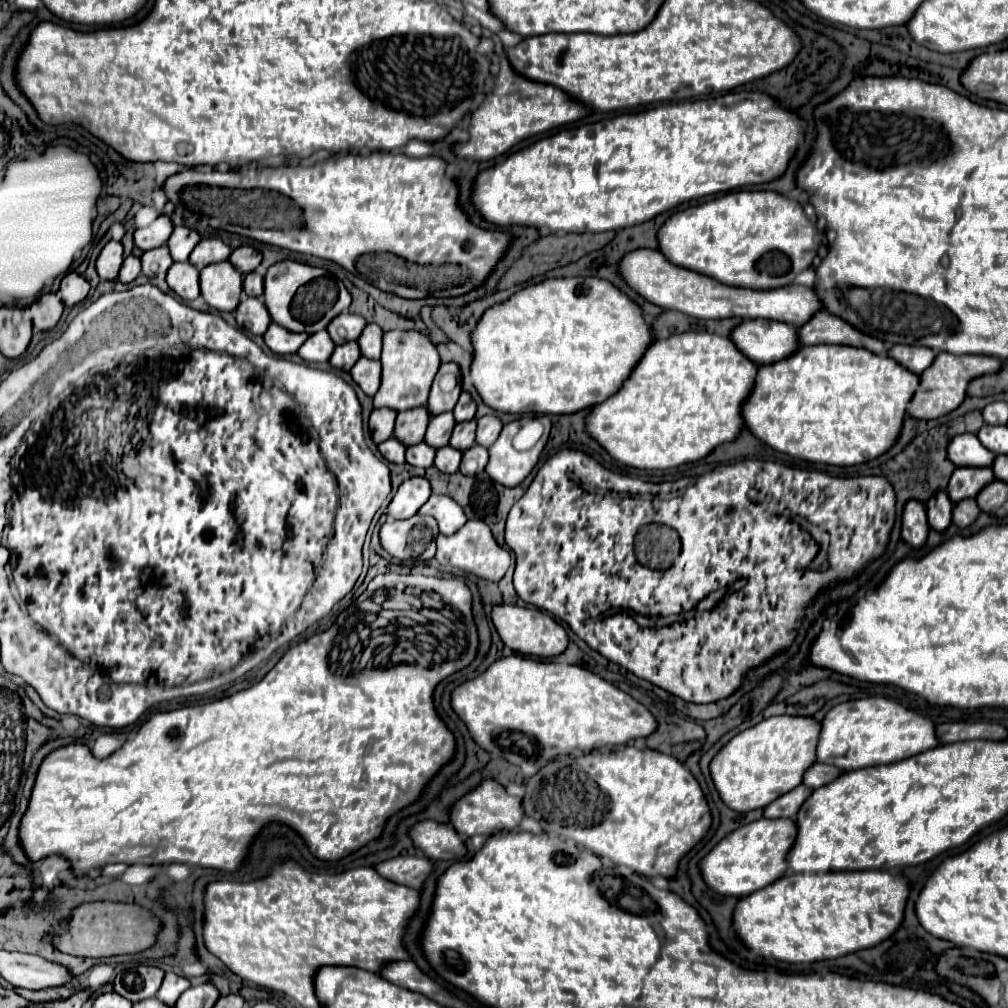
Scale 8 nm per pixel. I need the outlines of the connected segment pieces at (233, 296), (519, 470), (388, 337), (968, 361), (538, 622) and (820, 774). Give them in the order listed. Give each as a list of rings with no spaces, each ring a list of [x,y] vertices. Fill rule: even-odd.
[[[231,262],[209,264],[201,270],[201,296],[221,312],[233,312],[243,292],[243,274]]]
[[[513,420],[513,422],[505,424],[499,438],[489,448],[489,464],[487,464],[485,472],[495,482],[501,482],[503,486],[509,486],[509,488],[521,484],[523,478],[535,468],[539,454],[541,454],[545,442],[547,442],[547,434],[545,434],[531,450],[525,450],[525,452],[515,450],[511,446],[511,440],[519,432],[523,422],[525,420]]]
[[[419,330],[385,332],[381,364],[383,364],[383,380],[381,380],[379,392],[373,396],[375,408],[387,406],[387,408],[401,412],[401,410],[409,410],[409,408],[427,404],[431,382],[433,382],[433,378],[439,370],[439,364],[441,364],[439,352],[429,336],[425,336]]]
[[[939,354],[935,362],[921,374],[921,392],[917,392],[909,404],[909,416],[921,420],[941,418],[955,408],[959,408],[967,396],[967,386],[973,378],[981,374],[995,374],[1001,370],[1003,362],[993,356],[955,356],[955,354]]]
[[[499,604],[499,606],[493,606],[491,618],[493,618],[493,624],[495,624],[499,636],[503,638],[505,646],[509,646],[511,650],[515,650],[519,654],[551,658],[551,656],[557,656],[567,650],[569,636],[565,632],[565,628],[555,618],[551,618],[549,614],[543,614],[537,608],[529,610],[529,608],[521,608],[521,606]]]
[[[813,764],[807,772],[805,772],[805,778],[803,778],[803,784],[809,786],[809,788],[821,788],[829,782],[833,782],[835,778],[839,778],[843,770],[837,770],[835,766],[829,766],[829,764]]]

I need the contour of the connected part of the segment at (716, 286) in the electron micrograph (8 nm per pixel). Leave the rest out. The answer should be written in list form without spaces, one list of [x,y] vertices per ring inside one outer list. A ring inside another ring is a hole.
[[[643,248],[627,254],[621,260],[621,274],[627,280],[627,284],[649,302],[665,310],[679,310],[695,318],[733,318],[733,316],[743,320],[765,318],[785,322],[797,328],[801,326],[801,322],[807,322],[811,314],[821,310],[821,302],[817,302],[817,292],[813,289],[816,282],[813,268],[798,274],[791,286],[773,290],[749,290],[725,286],[721,282],[713,282],[713,278],[701,278],[701,274],[693,274],[693,270],[681,270],[681,266],[673,266],[659,250]]]

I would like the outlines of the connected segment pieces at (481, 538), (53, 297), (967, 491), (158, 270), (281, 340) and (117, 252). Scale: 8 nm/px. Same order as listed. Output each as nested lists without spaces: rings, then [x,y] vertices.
[[[475,518],[467,520],[465,526],[459,528],[451,536],[439,534],[435,558],[443,566],[455,566],[459,570],[467,570],[467,572],[473,572],[473,574],[477,574],[485,580],[491,580],[491,582],[499,582],[511,564],[511,554],[495,542],[489,526],[485,526],[485,522],[477,522]]]
[[[43,294],[39,296],[31,306],[31,316],[33,316],[33,326],[37,330],[51,330],[63,312],[63,302],[59,294]]]
[[[957,468],[949,480],[947,494],[953,504],[961,502],[961,498],[975,498],[979,490],[983,490],[989,482],[993,482],[991,468]]]
[[[159,246],[153,250],[147,250],[141,256],[141,264],[143,264],[143,274],[149,278],[163,278],[169,270],[169,266],[173,264],[173,258],[169,254],[167,246]]]
[[[271,322],[269,330],[265,332],[265,344],[275,352],[275,354],[295,354],[303,342],[307,340],[307,334],[293,334],[291,330],[285,330],[283,326],[277,326],[277,322]]]
[[[107,242],[97,258],[97,272],[101,280],[115,280],[123,264],[123,246],[121,242]]]

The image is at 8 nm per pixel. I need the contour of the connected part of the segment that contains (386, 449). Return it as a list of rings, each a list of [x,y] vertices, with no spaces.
[[[389,438],[389,440],[385,440],[385,442],[381,442],[379,444],[379,450],[381,450],[381,454],[389,460],[389,462],[395,462],[395,464],[403,464],[405,462],[405,450],[407,450],[407,446],[405,444],[401,444],[397,438]]]

